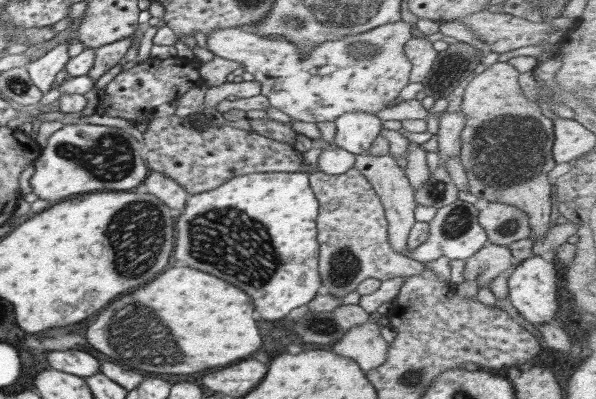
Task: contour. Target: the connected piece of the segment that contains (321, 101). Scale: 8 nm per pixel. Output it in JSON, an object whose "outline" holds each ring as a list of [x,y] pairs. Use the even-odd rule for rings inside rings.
{"outline":[[[400,19],[367,30],[358,36],[346,36],[342,40],[328,40],[317,44],[309,55],[302,56],[296,43],[278,38],[270,40],[241,27],[219,28],[206,35],[208,50],[216,56],[233,60],[245,66],[261,84],[261,94],[267,96],[271,106],[302,122],[332,122],[347,112],[378,112],[399,98],[400,90],[409,82],[412,63],[404,51],[405,44],[413,38],[412,24]]]}

